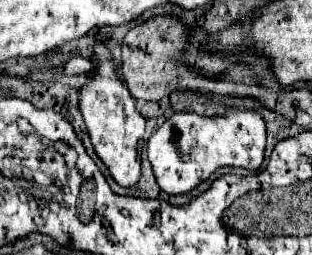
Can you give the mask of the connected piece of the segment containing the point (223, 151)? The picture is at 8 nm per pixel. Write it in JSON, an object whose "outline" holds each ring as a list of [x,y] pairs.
{"outline":[[[175,110],[149,138],[147,156],[157,184],[167,194],[185,194],[221,166],[257,170],[263,164],[267,126],[257,110],[233,110],[221,116],[199,116]]]}

